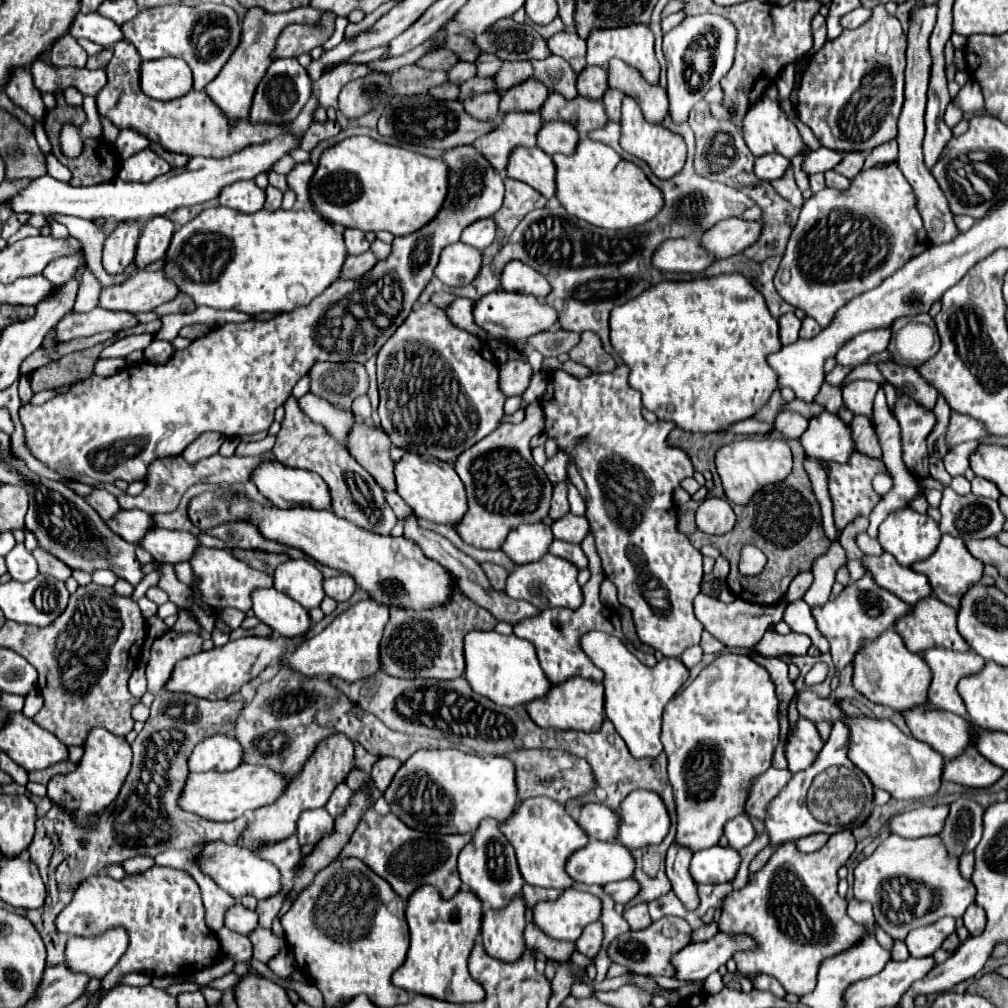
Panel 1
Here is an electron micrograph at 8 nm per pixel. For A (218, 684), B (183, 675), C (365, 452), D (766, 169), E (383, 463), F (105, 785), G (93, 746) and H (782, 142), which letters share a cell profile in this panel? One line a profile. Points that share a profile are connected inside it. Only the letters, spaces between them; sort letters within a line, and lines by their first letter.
A B
C E
D
F G
H

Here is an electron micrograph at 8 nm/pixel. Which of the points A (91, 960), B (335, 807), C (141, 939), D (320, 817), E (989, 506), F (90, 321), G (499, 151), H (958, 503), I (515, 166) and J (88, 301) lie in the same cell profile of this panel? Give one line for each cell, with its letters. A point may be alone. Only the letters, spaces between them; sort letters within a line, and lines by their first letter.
A
B
C
D
E H
F
G
I
J

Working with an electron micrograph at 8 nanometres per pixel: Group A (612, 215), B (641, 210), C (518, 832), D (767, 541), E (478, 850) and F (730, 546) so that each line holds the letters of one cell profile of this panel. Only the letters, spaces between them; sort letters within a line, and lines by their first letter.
A B
C
D F
E

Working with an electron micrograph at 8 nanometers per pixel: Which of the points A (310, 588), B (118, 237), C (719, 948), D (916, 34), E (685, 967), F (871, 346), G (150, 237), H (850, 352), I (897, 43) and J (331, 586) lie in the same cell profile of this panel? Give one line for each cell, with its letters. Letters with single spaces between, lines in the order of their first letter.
A
B
C E
D
F H
G
I
J

